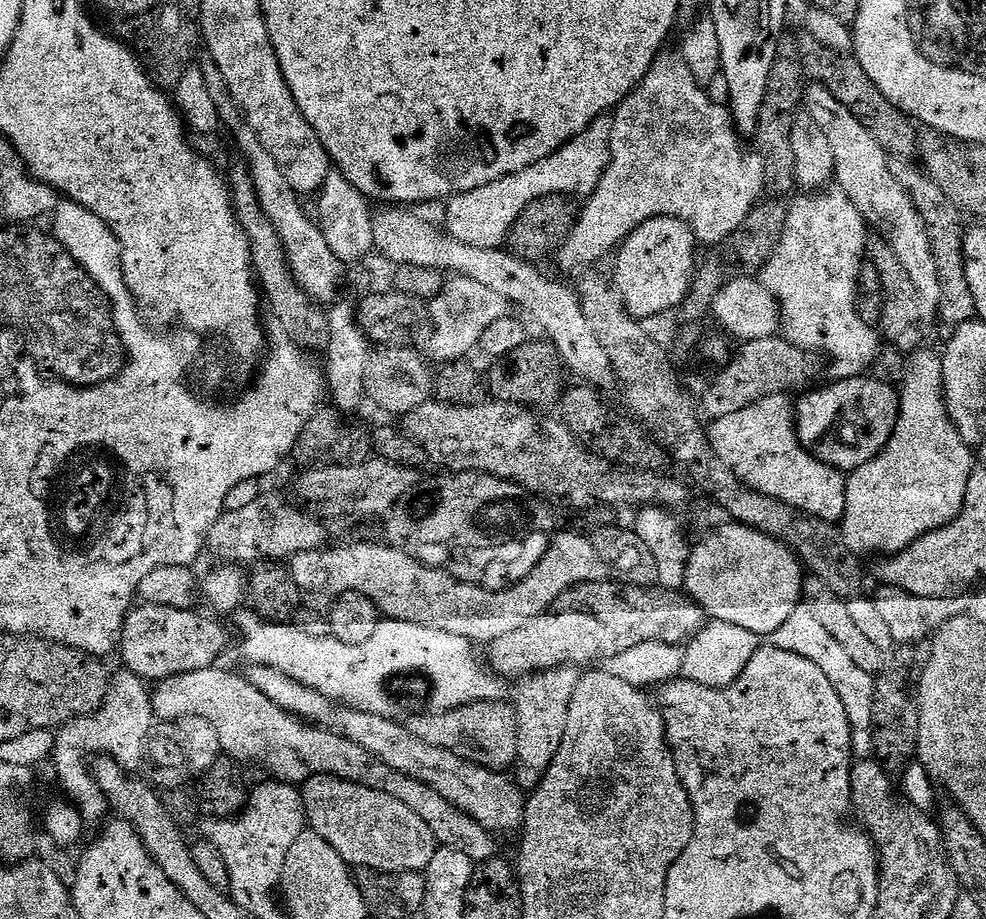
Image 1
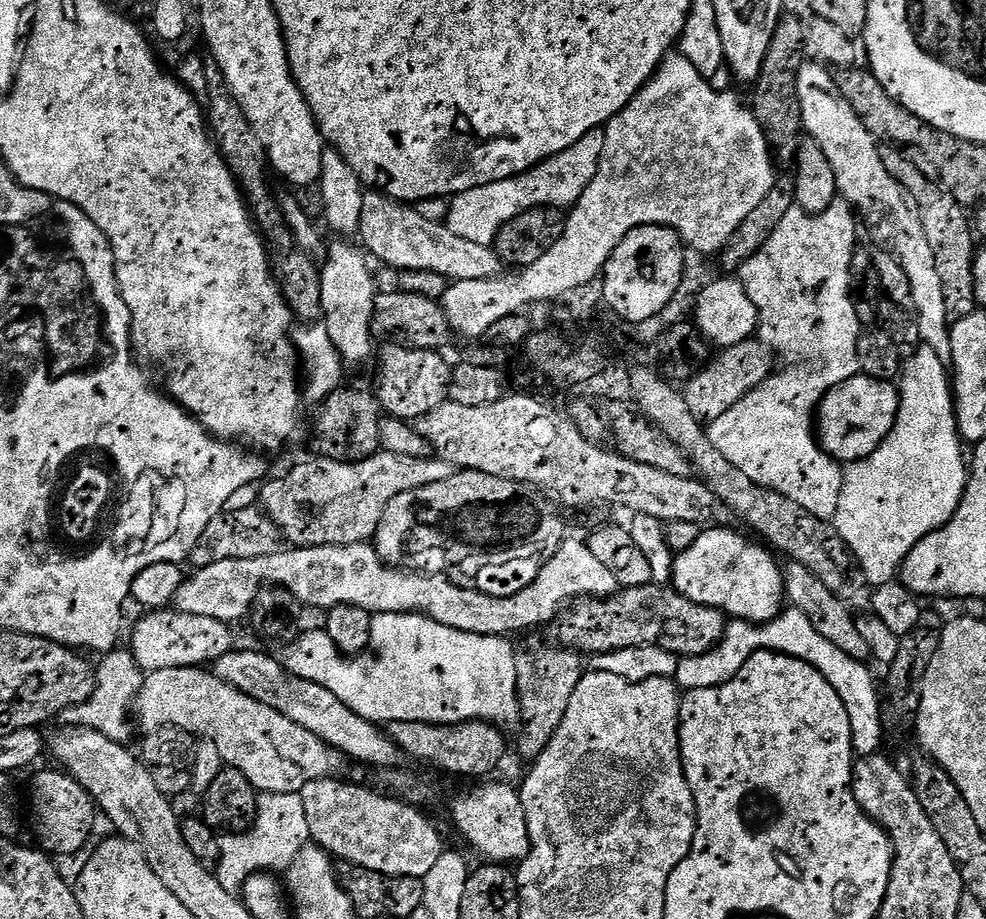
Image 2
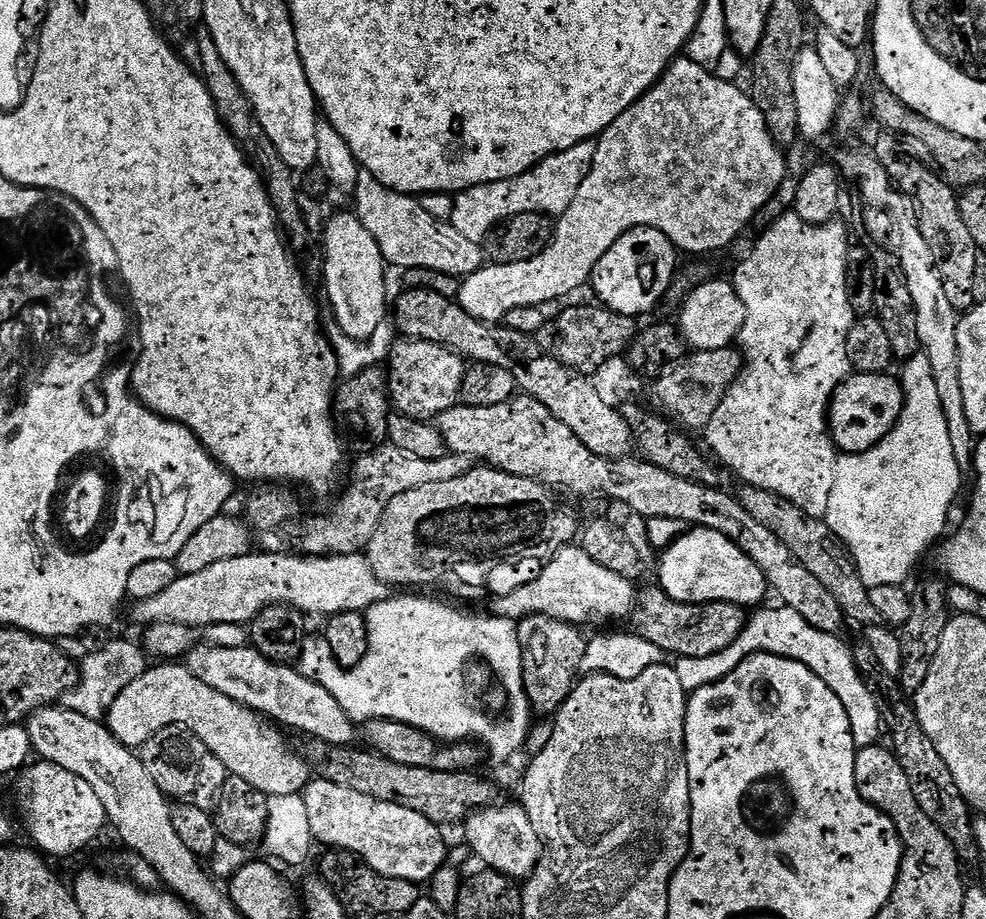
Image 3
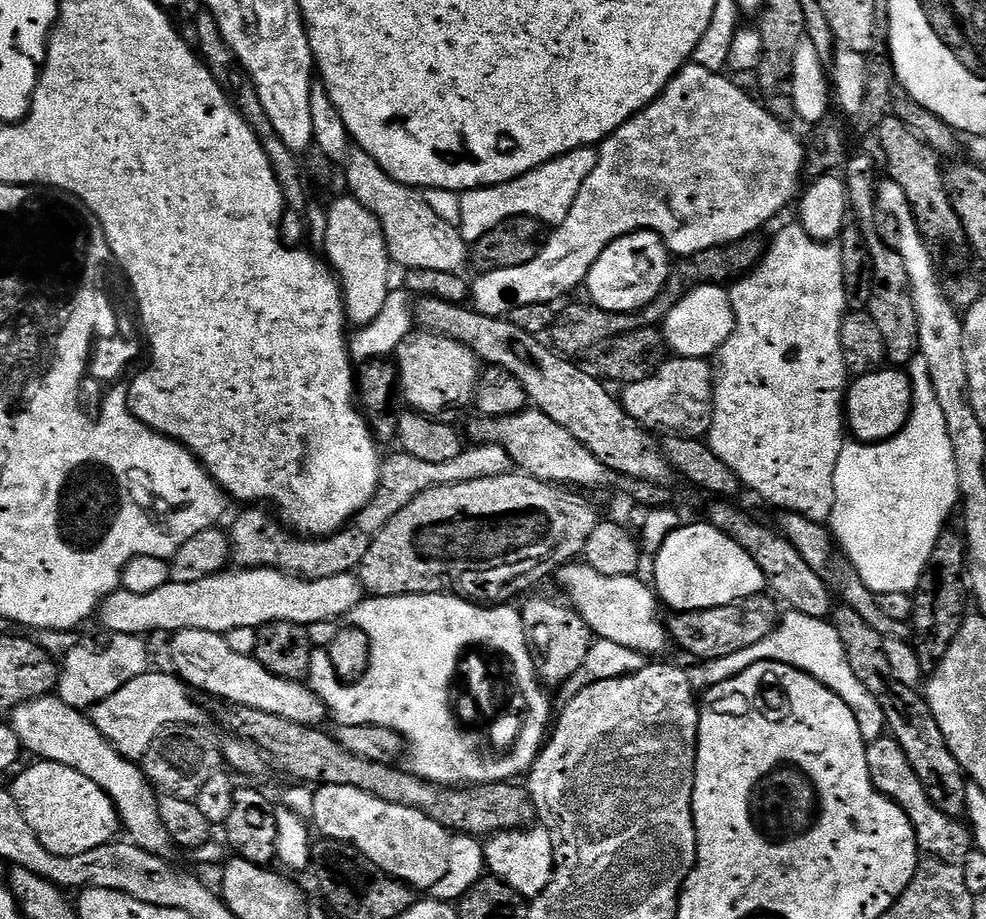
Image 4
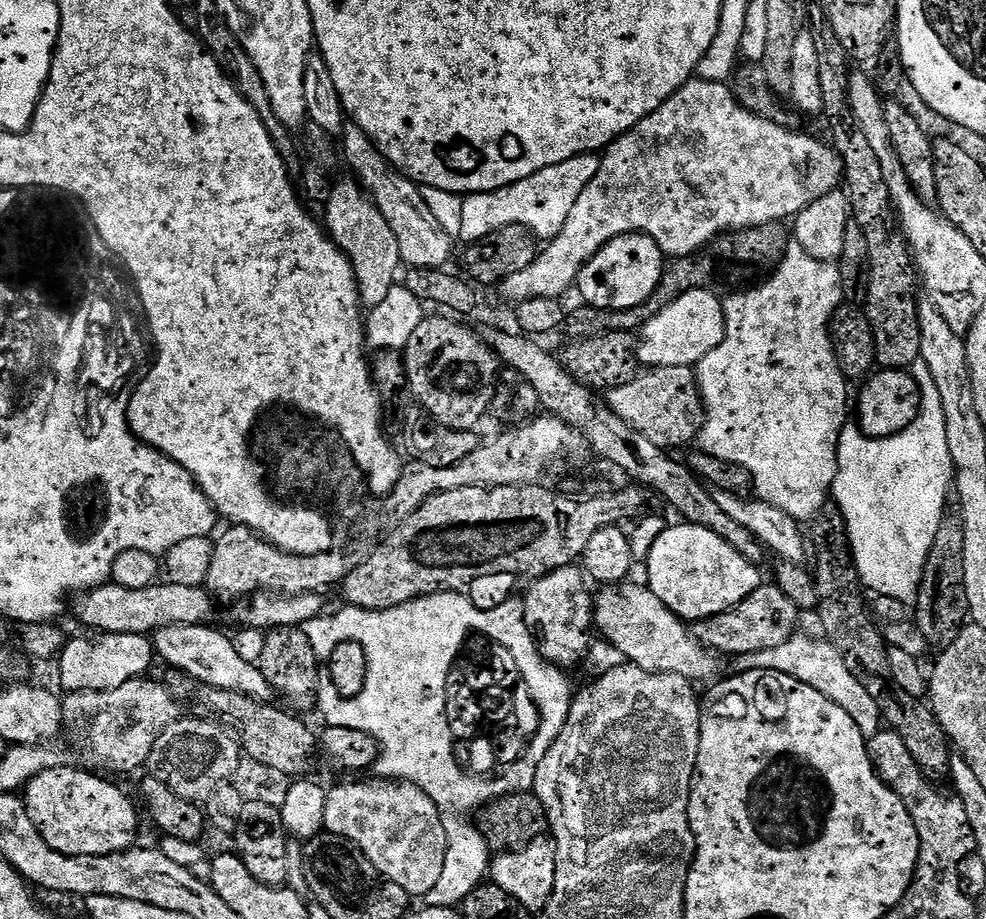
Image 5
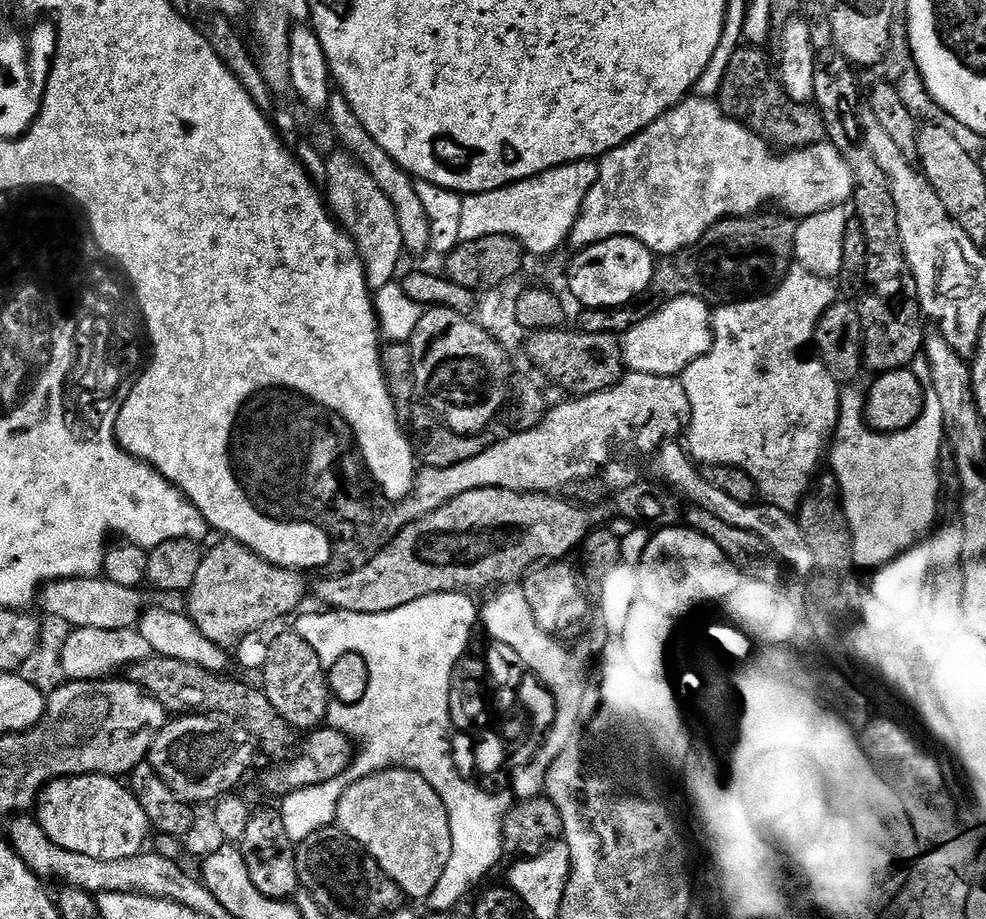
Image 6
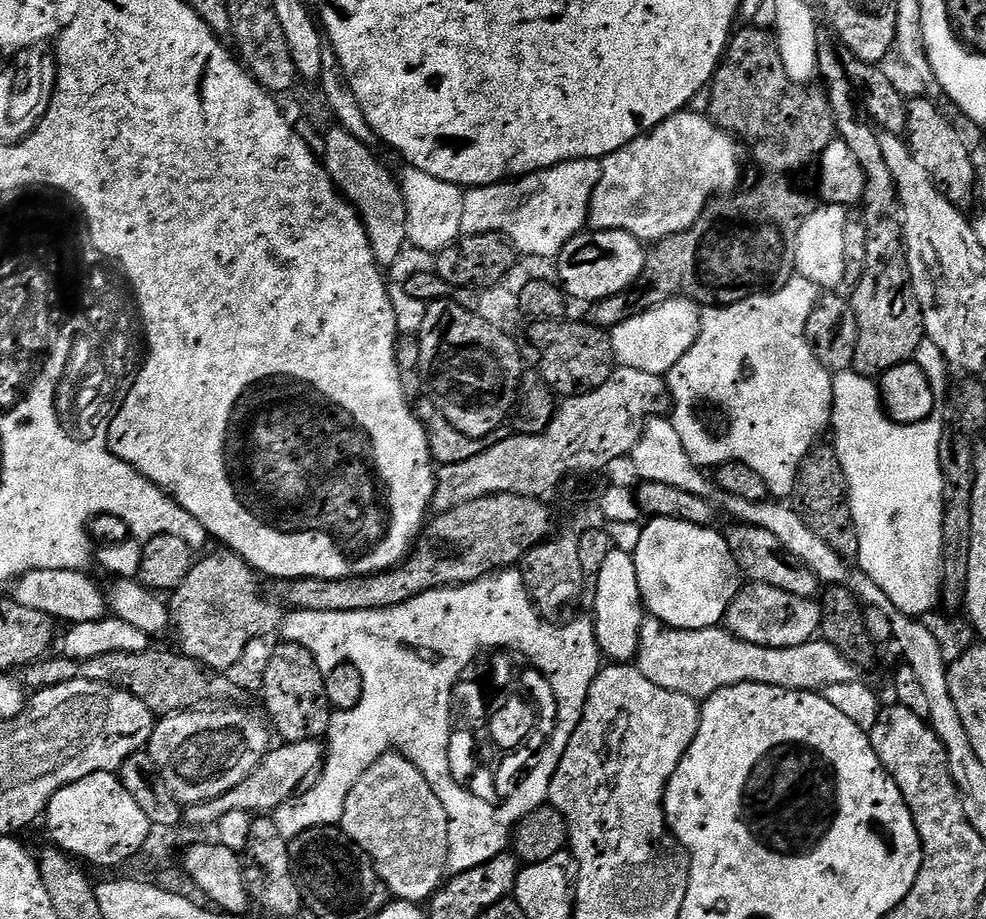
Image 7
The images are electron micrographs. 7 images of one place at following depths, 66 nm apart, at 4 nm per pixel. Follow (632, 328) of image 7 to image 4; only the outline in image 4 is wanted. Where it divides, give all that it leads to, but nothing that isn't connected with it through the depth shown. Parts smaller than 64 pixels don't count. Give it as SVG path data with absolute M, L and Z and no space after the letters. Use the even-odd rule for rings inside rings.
M707 284L688 292L670 310L670 314L662 325L662 340L669 349L672 348L677 357L705 358L715 357L721 346L730 338L736 329L734 306L728 297L729 289L719 284Z

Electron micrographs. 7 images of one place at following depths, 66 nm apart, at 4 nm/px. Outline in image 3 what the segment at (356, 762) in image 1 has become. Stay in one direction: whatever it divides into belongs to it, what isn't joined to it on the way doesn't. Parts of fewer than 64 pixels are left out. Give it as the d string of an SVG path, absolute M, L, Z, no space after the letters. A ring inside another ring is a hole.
M160 662L157 665L157 668L156 665L149 667L148 671L130 682L130 686L126 686L118 698L114 698L114 706L110 706L106 723L118 742L138 750L149 738L158 734L158 730L185 728L204 743L205 749L216 756L222 766L226 766L229 776L243 778L267 796L299 796L303 793L308 781L313 779L314 769L307 755L303 751L295 752L291 742L283 736L285 733L273 721L253 712L245 704L231 700L226 694L220 694L214 690L214 686L206 686L206 682L202 682L202 678L194 678L194 674L183 663Z

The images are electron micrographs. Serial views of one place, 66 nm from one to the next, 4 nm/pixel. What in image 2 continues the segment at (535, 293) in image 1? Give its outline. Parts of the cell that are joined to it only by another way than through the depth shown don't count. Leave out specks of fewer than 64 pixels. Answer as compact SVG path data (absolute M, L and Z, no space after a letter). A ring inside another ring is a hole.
M370 190L365 193L362 218L358 231L365 249L383 265L403 270L432 271L444 275L450 282L482 281L503 275L504 263L498 258L495 249L487 244L467 241L466 238L454 234L447 223L431 222L423 218L416 208L405 201L393 199L384 193Z

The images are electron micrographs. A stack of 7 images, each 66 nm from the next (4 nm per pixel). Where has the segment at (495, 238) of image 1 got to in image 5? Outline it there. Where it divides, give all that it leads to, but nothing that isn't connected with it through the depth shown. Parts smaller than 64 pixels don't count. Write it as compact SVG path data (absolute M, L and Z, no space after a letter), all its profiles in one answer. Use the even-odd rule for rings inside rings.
M587 152L574 158L566 158L566 162L546 166L530 174L530 178L522 178L522 182L514 182L505 188L465 195L459 239L471 242L478 238L486 238L486 234L502 226L521 224L529 228L541 241L553 240L562 230L562 226L566 226L566 218L570 218L570 210L574 202L578 202L578 194L582 194L590 178L598 174L599 165L600 156Z

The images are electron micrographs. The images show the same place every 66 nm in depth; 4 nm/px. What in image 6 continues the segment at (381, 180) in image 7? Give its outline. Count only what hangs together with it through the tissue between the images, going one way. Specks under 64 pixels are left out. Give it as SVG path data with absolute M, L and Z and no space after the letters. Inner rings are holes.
M337 150L327 160L328 165L324 168L324 176L328 179L326 203L336 223L356 244L364 263L369 289L380 289L397 279L396 271L400 268L400 259L406 256L398 215L390 198L349 152Z

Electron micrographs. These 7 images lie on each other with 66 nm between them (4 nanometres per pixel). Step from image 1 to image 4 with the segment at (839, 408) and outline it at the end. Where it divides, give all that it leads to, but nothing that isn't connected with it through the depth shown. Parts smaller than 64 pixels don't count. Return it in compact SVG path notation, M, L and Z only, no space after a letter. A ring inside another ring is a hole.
M885 366L878 372L868 372L865 376L857 376L851 381L846 393L846 428L852 432L862 444L878 444L881 440L889 440L904 429L908 416L912 412L912 378L907 371L896 366Z

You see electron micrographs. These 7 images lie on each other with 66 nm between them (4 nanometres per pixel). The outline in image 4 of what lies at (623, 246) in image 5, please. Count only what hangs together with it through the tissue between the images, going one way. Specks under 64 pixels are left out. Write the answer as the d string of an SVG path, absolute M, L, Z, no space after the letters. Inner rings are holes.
M643 230L631 232L611 240L606 250L598 254L598 262L590 266L586 281L587 299L607 312L637 312L658 298L673 267L673 257L659 234Z

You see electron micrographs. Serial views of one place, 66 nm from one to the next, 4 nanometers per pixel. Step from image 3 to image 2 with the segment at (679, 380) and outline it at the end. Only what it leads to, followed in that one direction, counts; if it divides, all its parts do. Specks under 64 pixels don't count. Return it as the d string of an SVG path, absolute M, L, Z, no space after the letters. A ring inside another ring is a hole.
M758 338L738 342L734 346L723 349L719 355L717 360L715 357L711 362L703 365L682 388L690 410L703 422L722 418L722 414L726 414L730 406L737 404L747 392L758 387L774 371L772 365L774 353Z

